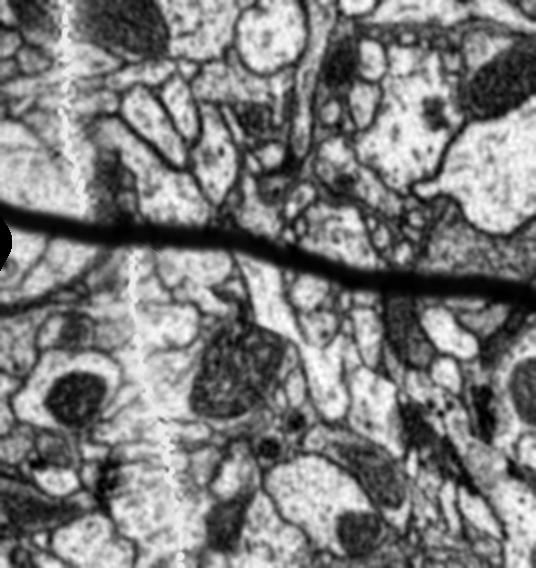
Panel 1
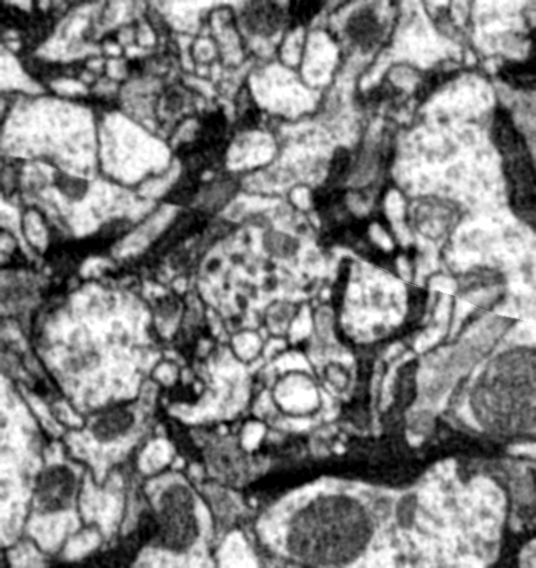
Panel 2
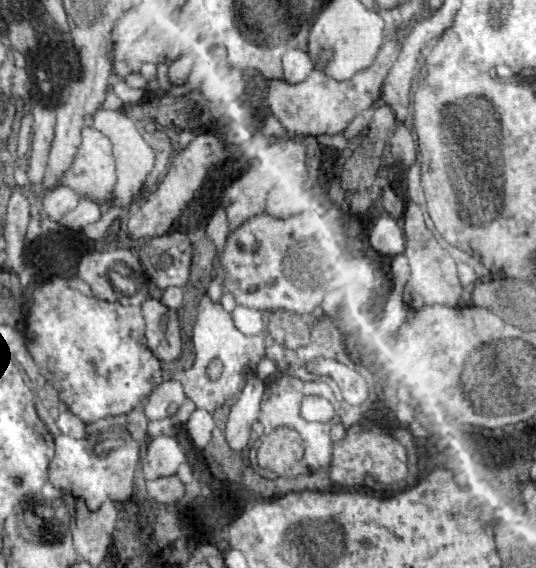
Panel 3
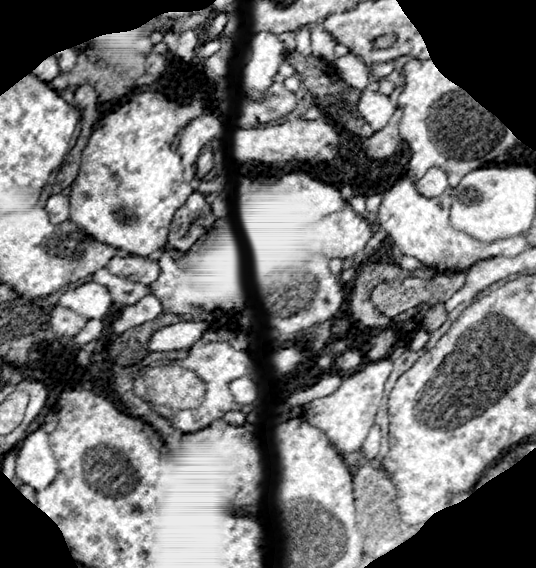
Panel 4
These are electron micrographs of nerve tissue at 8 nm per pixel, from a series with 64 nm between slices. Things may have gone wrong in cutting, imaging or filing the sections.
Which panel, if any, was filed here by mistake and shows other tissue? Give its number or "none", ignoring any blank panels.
1

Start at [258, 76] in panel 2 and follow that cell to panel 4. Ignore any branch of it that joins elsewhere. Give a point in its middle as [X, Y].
[419, 227]

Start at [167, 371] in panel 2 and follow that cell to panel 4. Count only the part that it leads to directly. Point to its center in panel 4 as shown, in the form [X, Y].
[139, 269]

